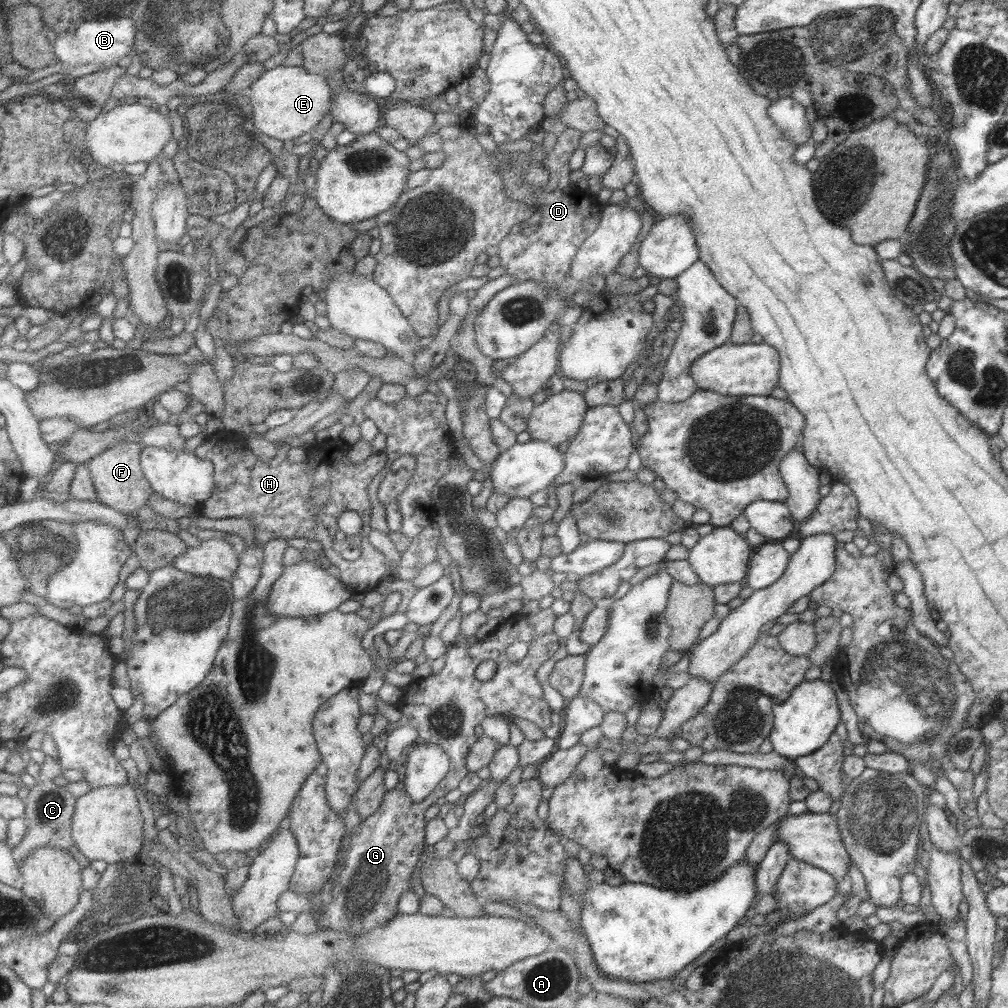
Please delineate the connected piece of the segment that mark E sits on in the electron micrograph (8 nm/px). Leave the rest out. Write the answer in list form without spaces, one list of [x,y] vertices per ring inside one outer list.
[[[281,64],[267,69],[249,89],[254,104],[254,124],[259,132],[277,140],[295,140],[313,133],[330,111],[333,94],[328,77],[308,71],[304,66]]]

